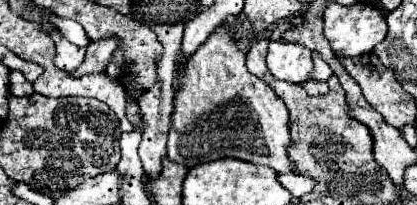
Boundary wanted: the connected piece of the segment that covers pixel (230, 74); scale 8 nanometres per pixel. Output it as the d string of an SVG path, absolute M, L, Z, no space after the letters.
M223 26L217 28L185 64L185 76L173 104L167 158L177 164L185 164L187 168L217 158L241 158L253 164L265 164L273 168L277 174L297 174L295 162L289 158L289 148L291 134L289 134L289 112L285 104L261 78L253 76L247 70L245 52L231 38L229 30L225 30Z

